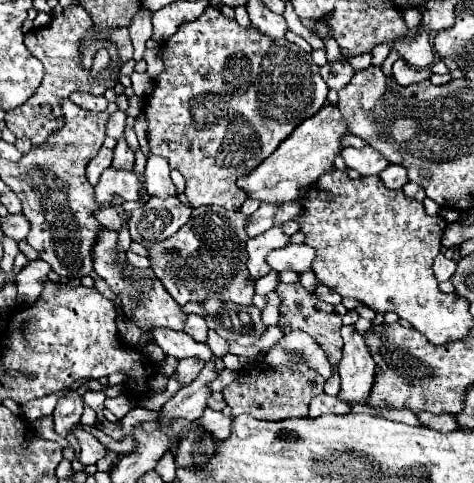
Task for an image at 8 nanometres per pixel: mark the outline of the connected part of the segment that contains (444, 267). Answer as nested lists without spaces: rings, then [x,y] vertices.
[[[440,253],[440,255],[434,259],[434,275],[436,275],[438,283],[448,281],[448,279],[452,277],[454,269],[456,269],[456,263],[454,263],[452,259],[444,257],[444,253]]]

